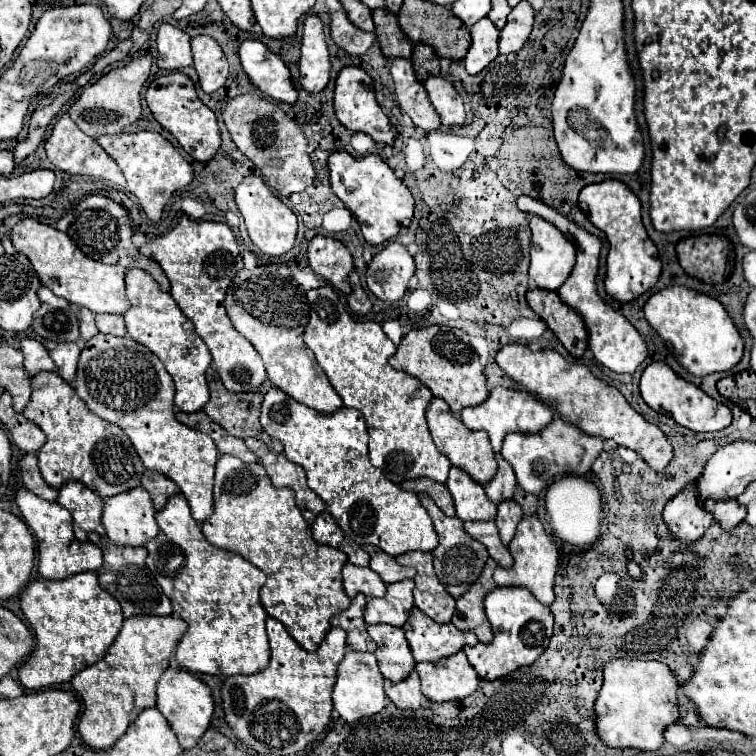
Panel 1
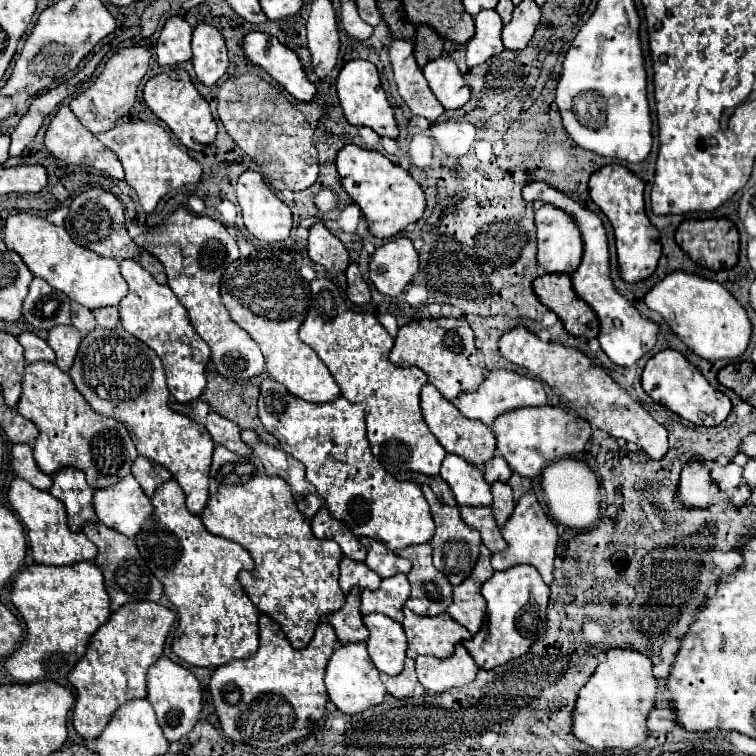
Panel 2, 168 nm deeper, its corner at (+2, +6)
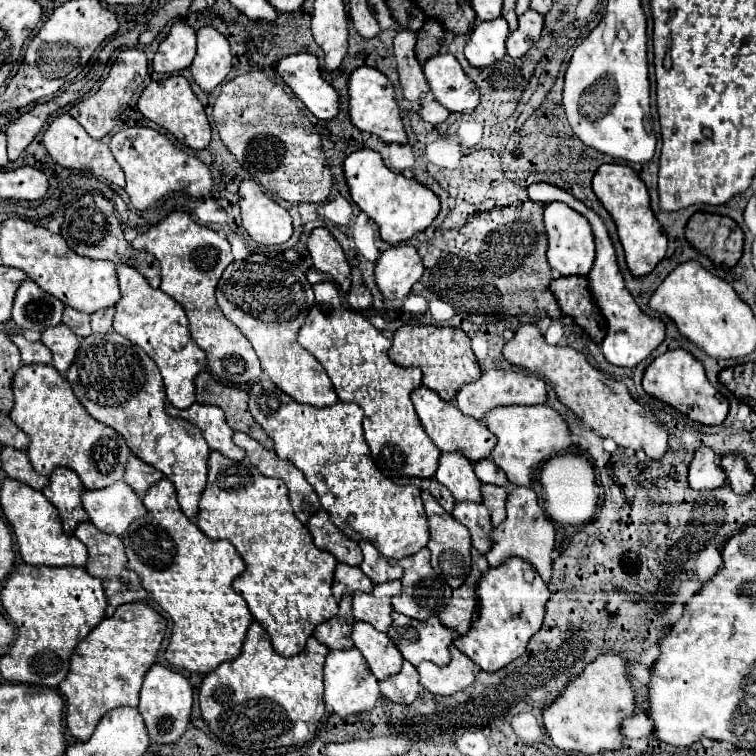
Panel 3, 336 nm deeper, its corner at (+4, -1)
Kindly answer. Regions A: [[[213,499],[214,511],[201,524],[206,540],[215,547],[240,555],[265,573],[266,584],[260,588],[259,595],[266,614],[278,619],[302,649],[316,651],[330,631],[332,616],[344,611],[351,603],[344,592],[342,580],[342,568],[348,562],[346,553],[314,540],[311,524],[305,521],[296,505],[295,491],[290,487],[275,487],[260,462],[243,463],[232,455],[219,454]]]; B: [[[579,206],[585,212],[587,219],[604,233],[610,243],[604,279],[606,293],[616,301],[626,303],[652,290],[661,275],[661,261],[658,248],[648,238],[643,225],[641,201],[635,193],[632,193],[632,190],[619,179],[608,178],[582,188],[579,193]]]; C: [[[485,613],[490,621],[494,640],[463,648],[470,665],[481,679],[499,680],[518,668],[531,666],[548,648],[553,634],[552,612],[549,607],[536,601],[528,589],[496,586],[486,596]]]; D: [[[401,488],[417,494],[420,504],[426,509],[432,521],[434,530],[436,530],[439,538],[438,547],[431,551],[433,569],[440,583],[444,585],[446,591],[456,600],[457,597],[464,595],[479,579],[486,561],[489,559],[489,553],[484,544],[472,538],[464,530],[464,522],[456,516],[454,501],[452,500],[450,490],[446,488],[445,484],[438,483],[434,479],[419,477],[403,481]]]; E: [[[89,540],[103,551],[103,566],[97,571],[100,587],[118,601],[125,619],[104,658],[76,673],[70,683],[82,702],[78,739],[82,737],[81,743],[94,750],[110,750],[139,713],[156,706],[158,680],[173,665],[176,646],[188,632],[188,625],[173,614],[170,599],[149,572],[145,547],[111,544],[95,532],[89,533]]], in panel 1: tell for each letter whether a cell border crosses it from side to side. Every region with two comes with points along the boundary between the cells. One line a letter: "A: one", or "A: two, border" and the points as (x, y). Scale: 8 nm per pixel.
A: one
B: one
C: one
D: two, border (417, 494), (422, 491), (425, 492), (443, 512), (448, 516), (455, 516)
E: two, border (172, 614), (136, 614), (125, 618)

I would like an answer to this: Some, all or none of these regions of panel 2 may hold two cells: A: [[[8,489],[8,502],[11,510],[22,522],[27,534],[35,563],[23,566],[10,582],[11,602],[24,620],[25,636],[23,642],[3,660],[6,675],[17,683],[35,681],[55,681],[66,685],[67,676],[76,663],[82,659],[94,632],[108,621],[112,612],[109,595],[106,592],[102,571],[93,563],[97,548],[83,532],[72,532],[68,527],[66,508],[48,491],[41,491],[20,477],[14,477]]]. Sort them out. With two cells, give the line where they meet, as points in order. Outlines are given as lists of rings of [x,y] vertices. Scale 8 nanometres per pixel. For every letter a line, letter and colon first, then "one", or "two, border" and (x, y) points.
A: two, border (92, 561), (82, 560), (61, 565), (35, 562)

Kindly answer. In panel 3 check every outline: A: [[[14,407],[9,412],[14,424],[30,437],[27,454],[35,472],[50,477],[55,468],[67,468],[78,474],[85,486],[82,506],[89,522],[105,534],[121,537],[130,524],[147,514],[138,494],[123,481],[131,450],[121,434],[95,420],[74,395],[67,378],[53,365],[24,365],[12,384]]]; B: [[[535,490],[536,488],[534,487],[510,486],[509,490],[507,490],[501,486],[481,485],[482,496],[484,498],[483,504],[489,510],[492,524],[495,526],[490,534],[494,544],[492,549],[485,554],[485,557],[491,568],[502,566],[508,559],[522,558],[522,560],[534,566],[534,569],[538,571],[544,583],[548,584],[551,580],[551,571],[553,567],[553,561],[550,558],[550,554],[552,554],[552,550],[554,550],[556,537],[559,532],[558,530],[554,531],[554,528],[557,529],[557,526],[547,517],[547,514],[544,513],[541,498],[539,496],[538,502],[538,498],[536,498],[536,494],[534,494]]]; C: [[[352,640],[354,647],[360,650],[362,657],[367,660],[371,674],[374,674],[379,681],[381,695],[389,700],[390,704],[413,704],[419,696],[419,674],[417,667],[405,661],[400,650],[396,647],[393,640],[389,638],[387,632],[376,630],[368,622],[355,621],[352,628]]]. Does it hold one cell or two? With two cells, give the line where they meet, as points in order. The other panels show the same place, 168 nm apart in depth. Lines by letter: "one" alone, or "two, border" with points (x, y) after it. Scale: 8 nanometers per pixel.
A: two, border (122, 481), (115, 481), (99, 489), (85, 490)
B: two, border (508, 490), (504, 518), (495, 527)
C: two, border (404, 660), (394, 675), (379, 681)

